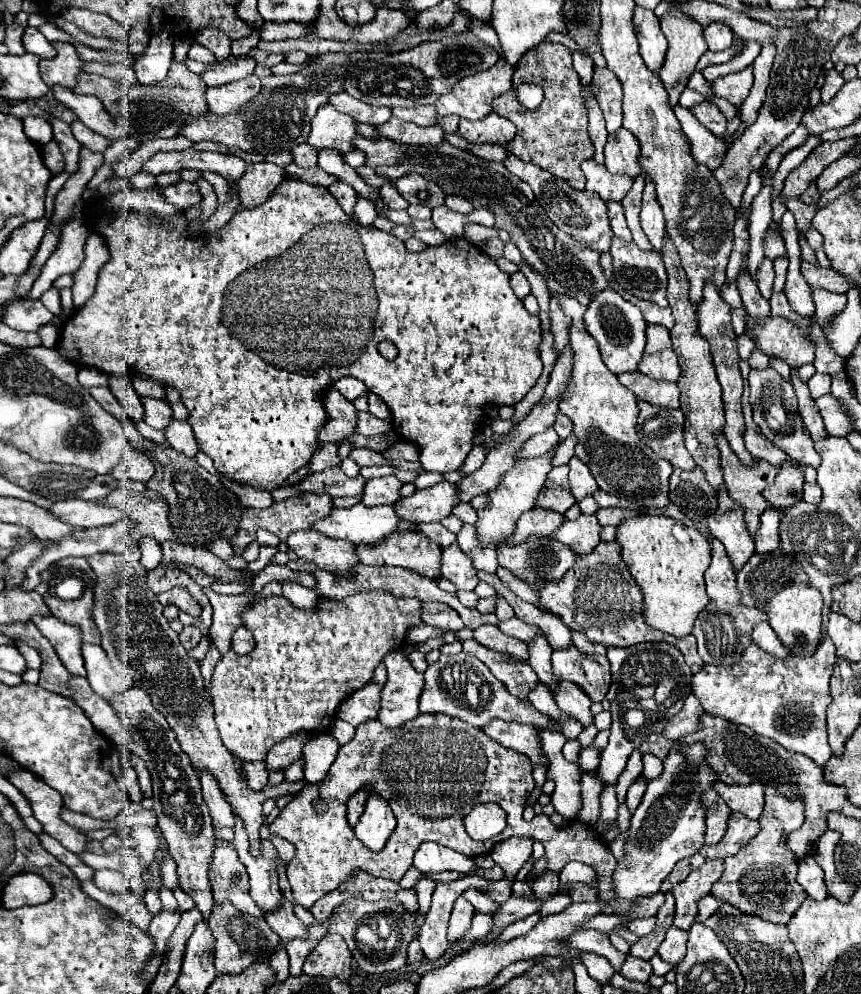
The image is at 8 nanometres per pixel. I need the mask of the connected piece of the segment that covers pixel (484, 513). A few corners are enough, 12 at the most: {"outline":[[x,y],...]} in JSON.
{"outline":[[555,448],[519,460],[477,512],[481,546],[503,544],[535,508]]}

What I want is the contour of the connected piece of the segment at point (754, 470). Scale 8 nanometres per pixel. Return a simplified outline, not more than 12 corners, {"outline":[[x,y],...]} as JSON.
{"outline":[[717,436],[729,496],[745,506],[751,536],[769,506],[761,490],[777,470],[769,462],[745,466],[725,436]]}

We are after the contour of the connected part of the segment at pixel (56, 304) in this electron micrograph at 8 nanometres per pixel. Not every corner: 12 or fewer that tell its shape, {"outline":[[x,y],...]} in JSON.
{"outline":[[51,288],[41,296],[41,302],[55,316],[61,314],[59,290]]}

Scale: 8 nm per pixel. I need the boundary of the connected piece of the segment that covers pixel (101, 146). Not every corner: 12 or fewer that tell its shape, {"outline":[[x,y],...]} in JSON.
{"outline":[[79,120],[71,124],[73,136],[91,152],[105,152],[111,144]]}

